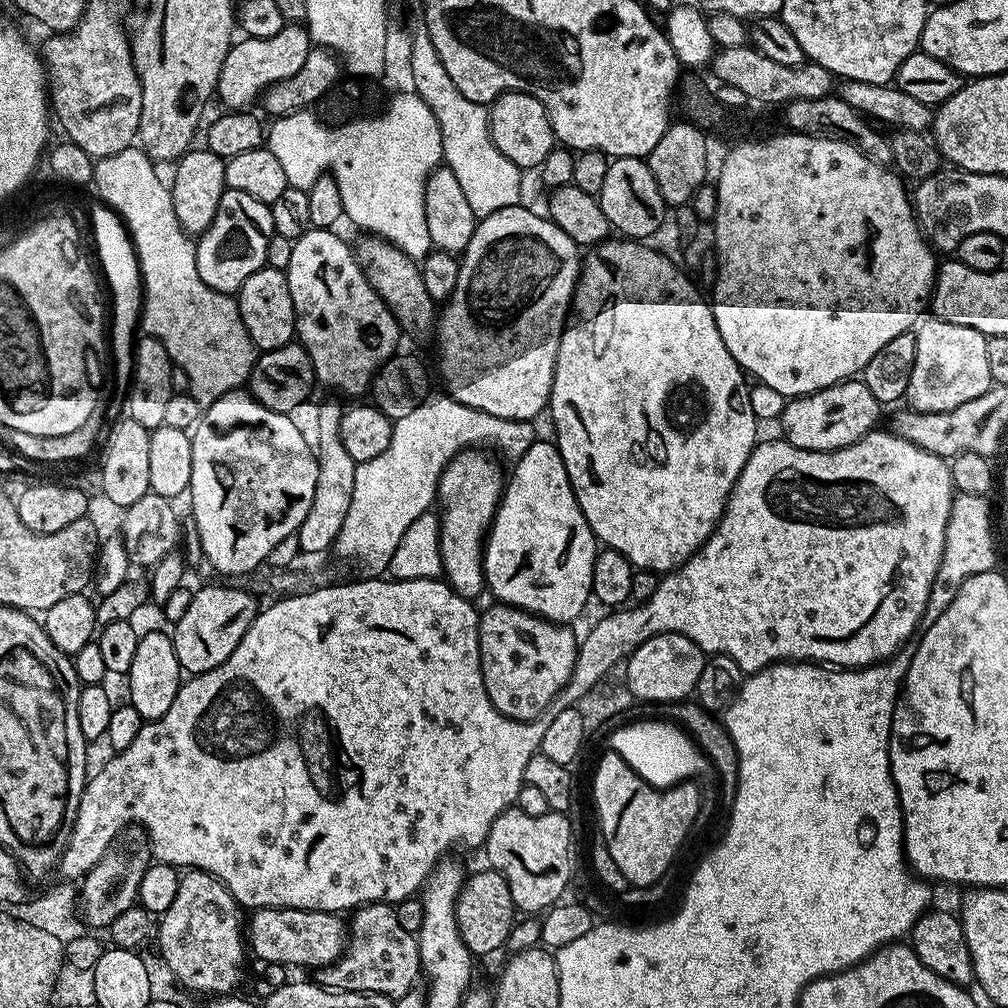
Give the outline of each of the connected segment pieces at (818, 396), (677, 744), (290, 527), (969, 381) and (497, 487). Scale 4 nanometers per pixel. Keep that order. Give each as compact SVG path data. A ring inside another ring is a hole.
M849 378L839 384L813 392L810 396L798 396L787 401L780 424L784 427L783 439L811 452L833 452L858 442L867 432L877 427L876 419L882 406L866 390L863 379Z
M644 720L628 724L609 733L609 749L616 752L648 784L656 788L669 788L683 783L702 772L710 765L704 752L696 746L686 731L667 720Z
M244 390L228 392L219 396L217 400L211 401L203 409L200 421L196 427L191 429L192 449L194 450L194 466L190 474L190 486L188 492L192 496L192 520L196 523L196 532L200 535L200 548L204 556L220 572L228 576L247 577L255 573L256 568L284 539L295 537L296 531L302 526L302 518L310 514L310 506L314 502L314 486L318 486L318 462L313 445L304 437L304 432L292 421L293 417L287 412L275 412L266 406L262 406L251 394Z
M928 318L915 329L915 333L918 355L914 358L914 370L910 370L910 386L906 397L907 403L912 403L909 405L915 411L954 410L954 406L962 406L962 402L970 402L993 387L986 354L988 337L978 330Z
M468 448L460 452L442 470L436 487L443 579L460 597L471 600L477 599L476 596L486 588L484 542L496 516L496 507L500 504L506 483L505 469L504 472L500 469L501 461L495 455L492 457L487 454L492 455L480 448Z

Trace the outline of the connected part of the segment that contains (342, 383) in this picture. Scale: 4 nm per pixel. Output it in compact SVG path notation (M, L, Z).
M309 228L306 234L302 234L297 240L292 241L292 249L290 250L290 266L286 269L288 277L288 285L290 286L290 298L294 302L294 310L296 311L296 331L298 333L299 343L308 349L310 354L310 362L316 371L317 381L321 385L325 384L328 388L337 388L340 392L345 392L348 396L356 396L352 398L360 398L360 396L369 391L372 383L372 377L381 366L386 363L390 357L397 351L396 343L402 340L402 333L398 322L395 320L394 314L388 308L386 302L379 297L379 294L371 288L370 282L367 281L366 274L360 268L359 262L356 260L356 254L353 245L343 240L332 228Z

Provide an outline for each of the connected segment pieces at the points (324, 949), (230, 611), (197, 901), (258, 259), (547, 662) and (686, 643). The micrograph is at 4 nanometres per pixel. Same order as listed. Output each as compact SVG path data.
M258 908L251 913L252 921L246 924L246 944L265 965L280 963L287 966L305 964L319 970L332 964L344 953L348 942L348 924L343 915L319 912L305 908Z
M208 584L205 588L196 588L192 593L192 601L182 614L182 618L174 621L170 635L174 654L178 654L178 662L185 673L209 672L214 666L222 666L230 654L234 654L234 646L242 642L242 634L250 630L258 611L257 597L247 587L227 588L224 584Z
M187 869L180 878L178 893L174 896L174 901L170 904L170 908L165 912L161 913L160 926L156 928L156 934L158 930L158 944L162 952L162 958L165 964L168 966L169 970L174 974L175 978L186 988L194 992L202 992L206 994L205 996L213 995L229 995L233 993L237 988L235 988L242 976L242 968L244 966L244 952L246 956L246 944L244 941L244 928L242 925L242 920L240 924L240 905L237 903L236 899L230 894L229 890L216 876L210 875L209 872L202 871L200 869Z
M225 187L214 222L195 241L196 265L202 282L219 292L239 293L246 278L267 265L266 246L272 235L271 207L242 190Z
M509 604L493 605L480 612L480 665L486 694L503 716L533 720L568 684L576 661L578 636L567 624L544 620Z
M660 632L654 638L642 642L628 657L628 688L640 702L671 702L691 697L696 690L698 674L706 654L690 638L673 632Z

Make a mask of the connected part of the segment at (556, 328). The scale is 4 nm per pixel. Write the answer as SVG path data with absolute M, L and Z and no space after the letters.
M523 203L514 206L506 206L494 214L483 217L477 223L470 242L465 246L459 257L460 269L458 270L458 286L454 286L452 296L443 305L438 316L438 327L434 337L440 343L440 376L444 379L443 391L452 396L458 402L466 406L474 406L486 414L494 414L494 418L506 418L507 420L531 420L537 419L540 411L549 407L552 398L552 383L554 382L554 366L556 355L560 345L560 335L564 329L564 321L568 319L568 309L572 302L572 291L576 289L576 281L580 279L580 265L582 252L570 235L559 228L547 215L539 216L536 212L524 208Z

